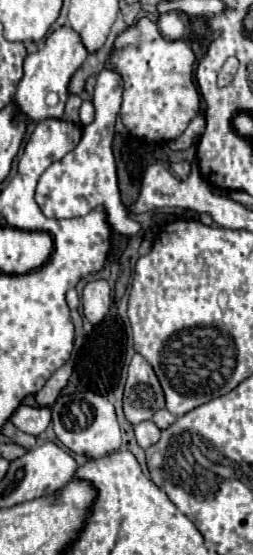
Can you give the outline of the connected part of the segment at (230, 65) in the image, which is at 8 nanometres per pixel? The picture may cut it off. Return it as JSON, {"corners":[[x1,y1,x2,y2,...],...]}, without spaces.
{"corners":[[227,58,219,72,219,76,223,76,223,86,227,86,233,80,235,72,237,72,237,58]]}

